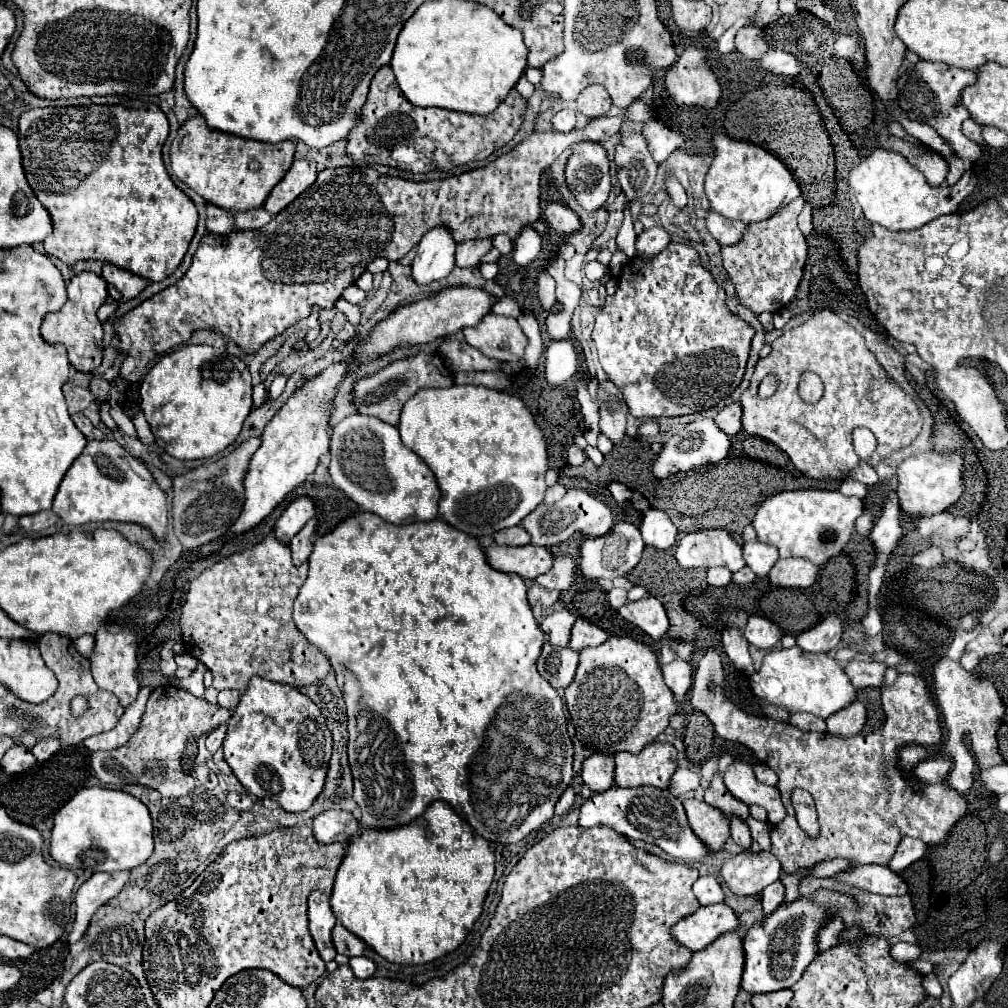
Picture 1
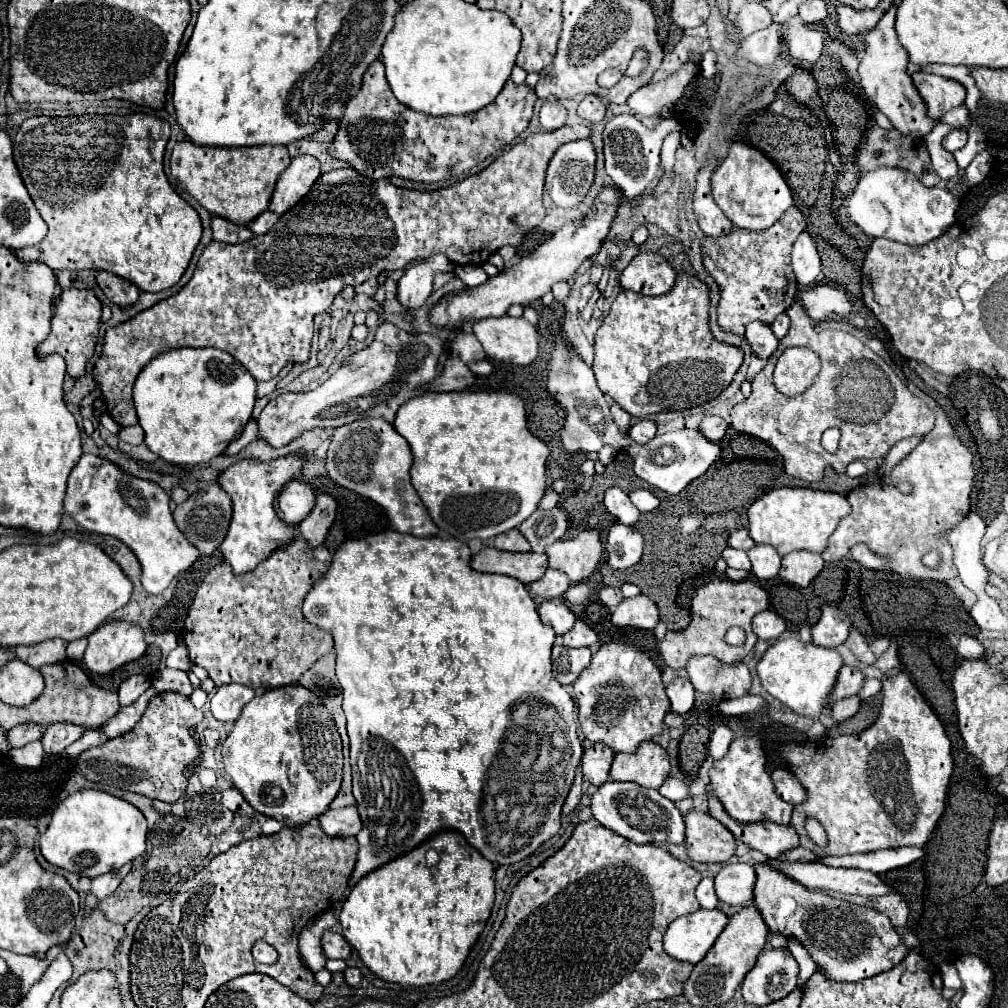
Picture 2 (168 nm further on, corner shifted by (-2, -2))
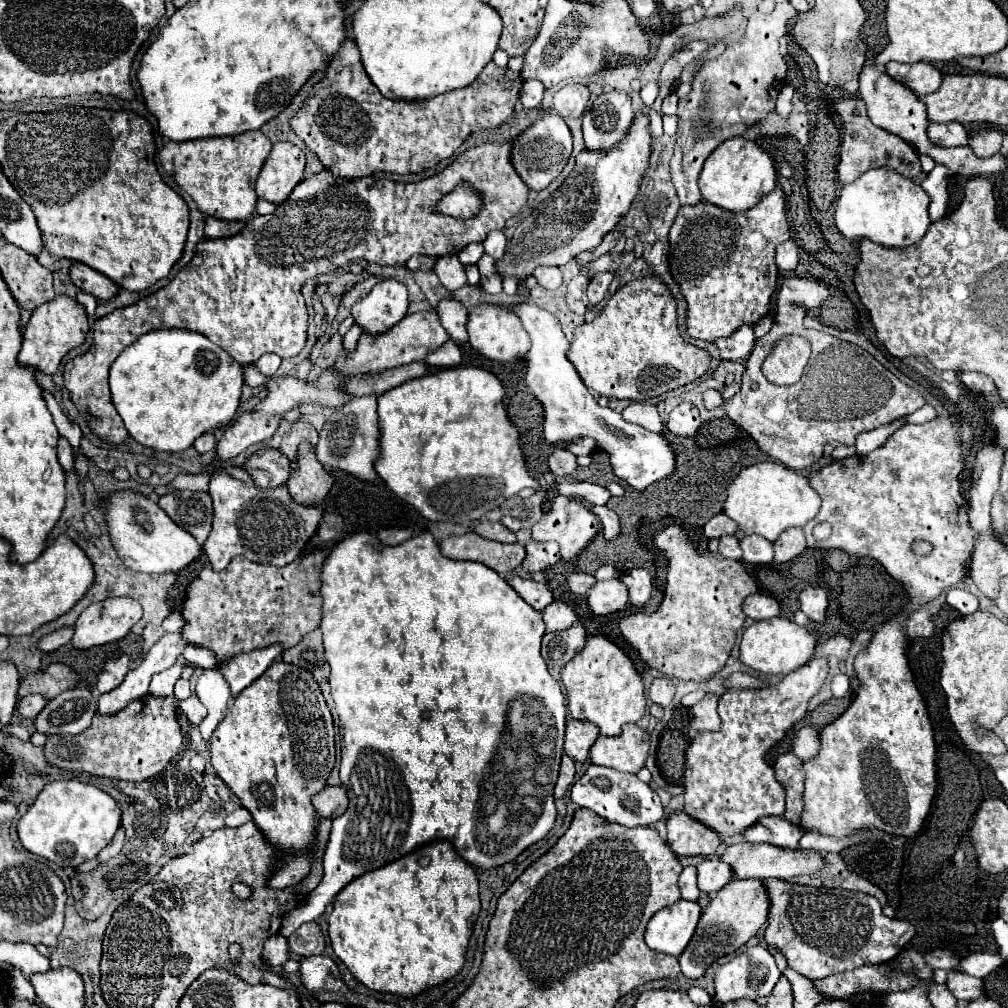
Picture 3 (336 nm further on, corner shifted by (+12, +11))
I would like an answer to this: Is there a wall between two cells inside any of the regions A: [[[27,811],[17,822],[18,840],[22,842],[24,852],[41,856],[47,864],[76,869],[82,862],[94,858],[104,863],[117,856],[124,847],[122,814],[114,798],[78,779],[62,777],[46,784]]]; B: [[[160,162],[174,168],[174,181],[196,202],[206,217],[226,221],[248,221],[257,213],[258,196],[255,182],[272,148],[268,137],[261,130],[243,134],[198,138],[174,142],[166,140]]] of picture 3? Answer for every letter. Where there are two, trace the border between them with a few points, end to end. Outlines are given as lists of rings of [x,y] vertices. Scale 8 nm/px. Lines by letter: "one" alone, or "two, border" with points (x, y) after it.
A: two, border (120, 824), (96, 855), (97, 857)
B: one

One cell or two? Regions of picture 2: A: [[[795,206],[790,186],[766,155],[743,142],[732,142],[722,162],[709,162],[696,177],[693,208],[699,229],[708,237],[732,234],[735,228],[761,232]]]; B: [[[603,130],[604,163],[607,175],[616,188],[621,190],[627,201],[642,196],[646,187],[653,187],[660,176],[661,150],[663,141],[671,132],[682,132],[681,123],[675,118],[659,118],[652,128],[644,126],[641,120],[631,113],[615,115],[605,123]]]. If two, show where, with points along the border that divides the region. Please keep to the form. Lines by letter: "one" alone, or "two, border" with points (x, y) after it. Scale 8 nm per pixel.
A: two, border (716, 163), (710, 176), (710, 192), (717, 206), (734, 228)
B: one

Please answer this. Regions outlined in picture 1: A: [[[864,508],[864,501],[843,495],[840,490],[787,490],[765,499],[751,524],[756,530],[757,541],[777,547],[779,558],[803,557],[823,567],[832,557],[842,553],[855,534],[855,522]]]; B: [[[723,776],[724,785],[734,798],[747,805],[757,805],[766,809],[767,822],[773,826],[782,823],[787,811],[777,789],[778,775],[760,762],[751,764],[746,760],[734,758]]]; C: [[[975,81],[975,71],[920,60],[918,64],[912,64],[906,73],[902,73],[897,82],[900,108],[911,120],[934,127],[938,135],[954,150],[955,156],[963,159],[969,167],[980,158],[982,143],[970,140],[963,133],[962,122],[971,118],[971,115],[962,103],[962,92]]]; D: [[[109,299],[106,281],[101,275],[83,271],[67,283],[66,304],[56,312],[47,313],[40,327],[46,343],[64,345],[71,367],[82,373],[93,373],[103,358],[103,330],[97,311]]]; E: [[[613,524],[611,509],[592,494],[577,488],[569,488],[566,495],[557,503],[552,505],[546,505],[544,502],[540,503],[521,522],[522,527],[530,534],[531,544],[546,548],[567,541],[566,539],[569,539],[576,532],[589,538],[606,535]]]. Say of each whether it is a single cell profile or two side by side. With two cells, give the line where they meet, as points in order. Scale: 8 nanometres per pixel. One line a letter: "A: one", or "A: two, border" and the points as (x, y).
A: one
B: two, border (753, 764), (755, 776), (763, 784), (776, 787)
C: one
D: one
E: one

